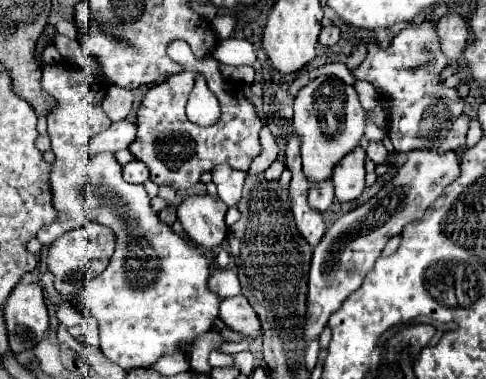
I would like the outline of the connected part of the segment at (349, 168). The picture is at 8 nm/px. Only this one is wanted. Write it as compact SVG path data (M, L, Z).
M358 146L348 156L344 156L340 164L334 168L332 184L338 202L352 202L364 192L364 176L366 176L364 160L366 152L362 146Z

